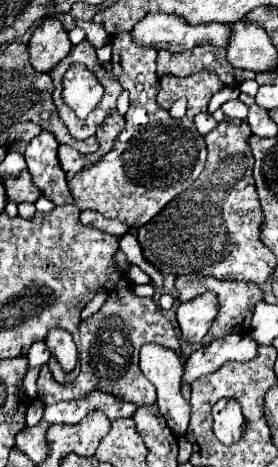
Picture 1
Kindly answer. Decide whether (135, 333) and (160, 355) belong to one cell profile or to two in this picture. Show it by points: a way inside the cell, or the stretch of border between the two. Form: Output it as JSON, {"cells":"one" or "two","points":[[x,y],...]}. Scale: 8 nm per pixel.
{"cells":"two","points":[[156,403],[156,387],[142,374],[139,367],[140,350],[146,344],[158,343],[175,350],[181,363],[184,364]]}

